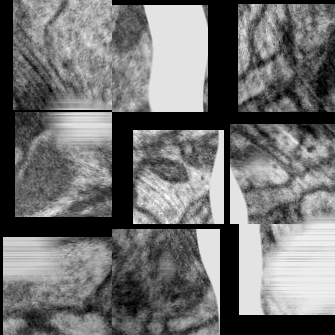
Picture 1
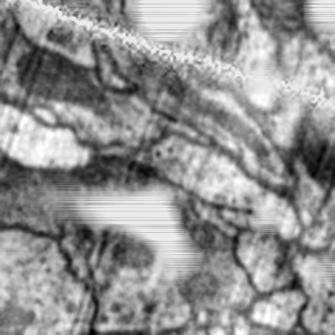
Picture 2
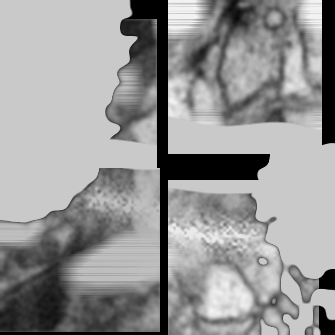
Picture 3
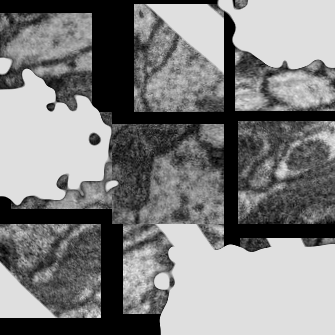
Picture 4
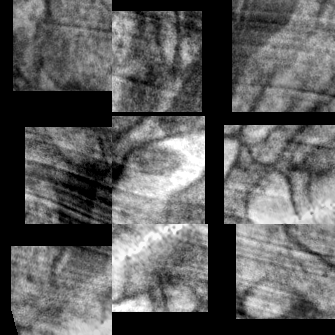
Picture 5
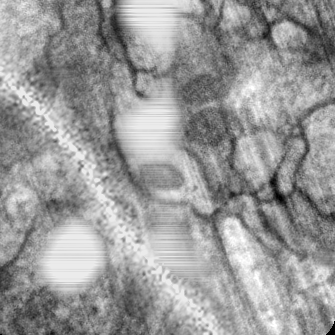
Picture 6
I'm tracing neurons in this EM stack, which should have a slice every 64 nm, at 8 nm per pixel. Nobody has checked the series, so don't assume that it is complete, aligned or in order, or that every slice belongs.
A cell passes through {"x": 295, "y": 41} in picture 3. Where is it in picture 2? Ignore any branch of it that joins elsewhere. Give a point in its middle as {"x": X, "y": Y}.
{"x": 280, "y": 311}

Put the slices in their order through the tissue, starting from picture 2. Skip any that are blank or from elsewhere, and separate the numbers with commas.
2, 4, 6, 5, 3, 1

